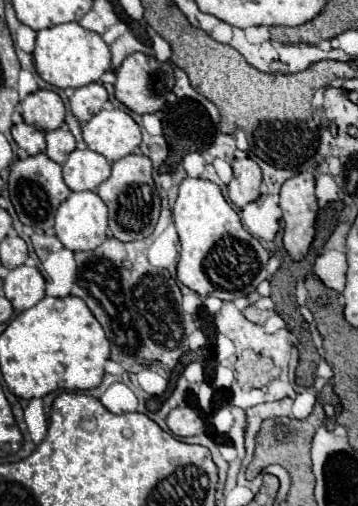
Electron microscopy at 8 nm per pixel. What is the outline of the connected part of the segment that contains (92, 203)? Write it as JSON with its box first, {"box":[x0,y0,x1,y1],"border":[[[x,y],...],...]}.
{"box":[55,192,107,252],"border":[[[71,192],[55,216],[61,244],[73,252],[95,250],[107,238],[107,206],[95,192]]]}

